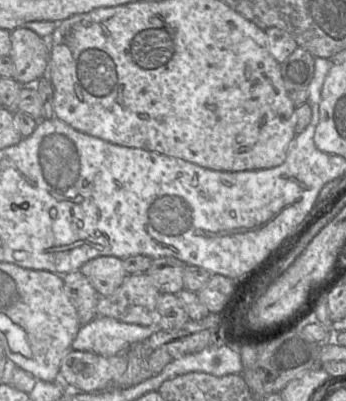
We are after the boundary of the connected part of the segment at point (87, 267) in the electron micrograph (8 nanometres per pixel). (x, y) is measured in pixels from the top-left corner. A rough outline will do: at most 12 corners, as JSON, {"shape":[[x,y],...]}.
{"shape":[[99,256],[79,271],[99,296],[111,295],[128,275],[123,260]]}

